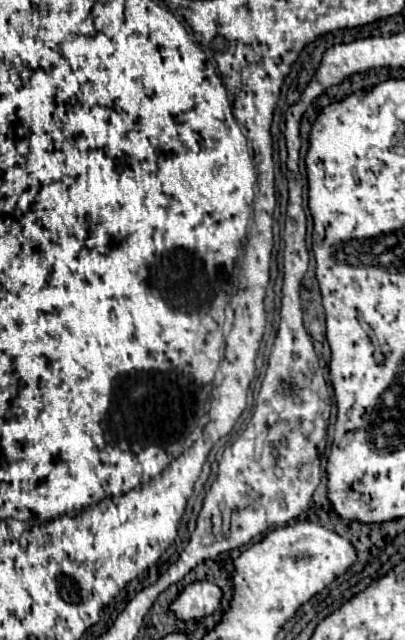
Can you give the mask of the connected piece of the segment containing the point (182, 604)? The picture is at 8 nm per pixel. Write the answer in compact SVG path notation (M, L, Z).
M195 581L183 589L183 593L173 601L171 611L187 621L213 615L221 605L221 587L211 581Z

